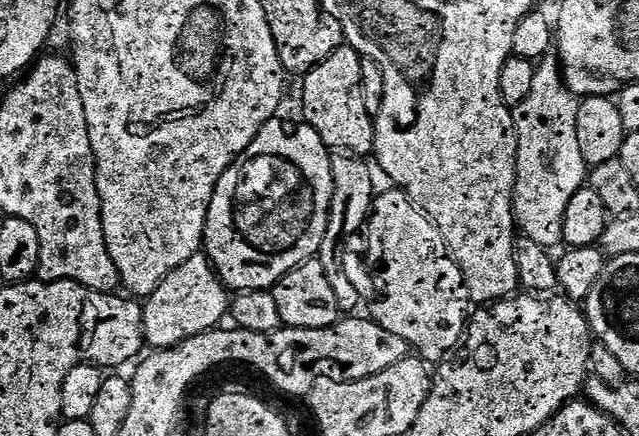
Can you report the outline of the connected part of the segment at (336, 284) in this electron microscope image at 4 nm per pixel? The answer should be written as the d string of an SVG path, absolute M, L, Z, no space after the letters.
M342 154L330 165L334 190L330 193L330 207L326 218L326 233L320 249L320 259L324 266L324 274L328 274L328 282L338 299L339 309L342 310L357 306L358 288L342 273L342 260L338 257L338 247L341 246L345 236L363 231L376 195L376 187L374 188L373 182L370 181L370 168L366 163L365 159Z

